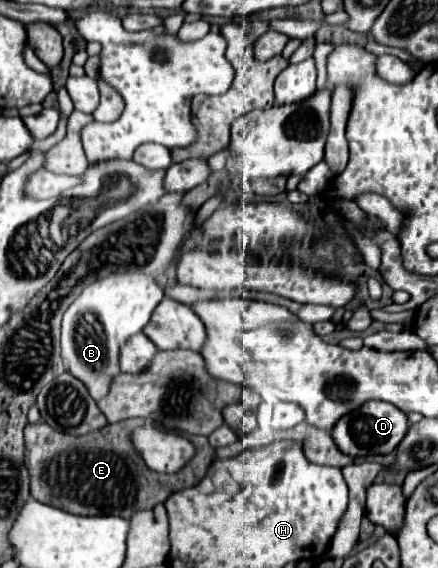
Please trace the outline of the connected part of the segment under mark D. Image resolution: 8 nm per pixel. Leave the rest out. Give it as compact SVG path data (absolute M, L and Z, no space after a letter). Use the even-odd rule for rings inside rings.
M373 400L365 404L365 408L359 408L351 412L349 416L343 416L341 422L337 422L337 428L333 428L333 440L341 448L341 452L357 458L357 456L373 456L373 454L391 454L397 444L405 438L409 428L407 414L403 414L399 408L395 408L389 402Z

